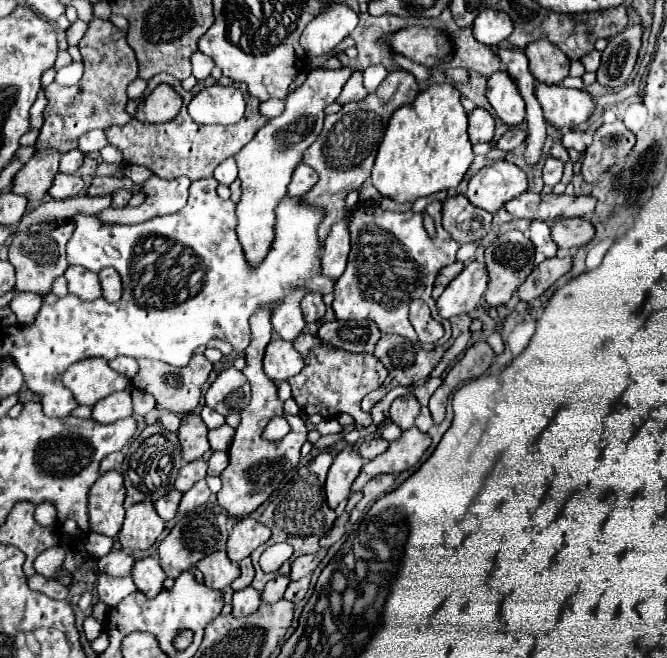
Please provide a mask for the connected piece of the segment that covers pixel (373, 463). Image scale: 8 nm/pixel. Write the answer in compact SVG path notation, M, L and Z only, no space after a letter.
M418 428L404 430L398 440L390 442L384 454L376 456L374 460L368 460L362 466L360 476L352 484L352 492L362 490L378 474L400 474L412 468L422 458L422 454L428 450L430 444L432 444L430 434L420 432Z

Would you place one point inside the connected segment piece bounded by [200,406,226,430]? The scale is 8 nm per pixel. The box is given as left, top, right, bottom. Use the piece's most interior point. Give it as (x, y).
(212, 419)

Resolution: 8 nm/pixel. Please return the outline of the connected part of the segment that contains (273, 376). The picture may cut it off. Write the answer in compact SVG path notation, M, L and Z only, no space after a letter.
M272 340L264 354L264 372L274 382L284 382L304 368L302 356L296 352L292 342L288 340Z

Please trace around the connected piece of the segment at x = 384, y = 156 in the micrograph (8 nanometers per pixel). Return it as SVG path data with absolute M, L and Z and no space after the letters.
M446 82L428 86L418 92L412 104L392 114L376 154L370 182L382 196L398 202L414 202L420 196L458 186L474 160L466 128L468 118L460 102L460 92Z

